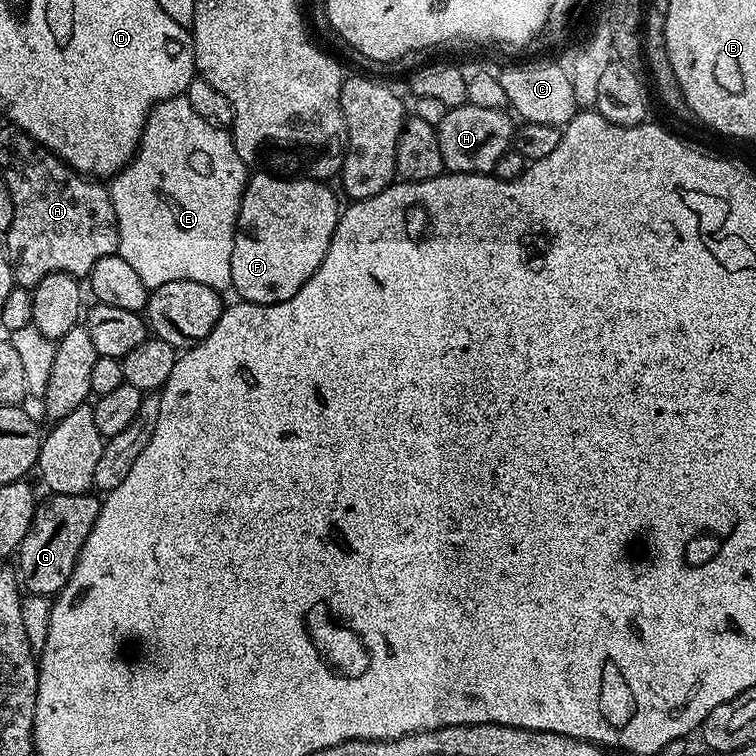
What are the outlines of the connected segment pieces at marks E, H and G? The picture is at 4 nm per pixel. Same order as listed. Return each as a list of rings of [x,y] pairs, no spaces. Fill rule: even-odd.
[[[187,95],[175,96],[169,100],[163,100],[148,113],[148,121],[144,127],[144,132],[140,135],[140,146],[136,150],[136,155],[129,160],[115,176],[110,180],[110,191],[112,193],[112,205],[114,214],[118,218],[118,234],[120,235],[119,256],[126,258],[130,262],[133,270],[138,270],[138,278],[150,290],[162,286],[166,282],[202,282],[202,286],[215,288],[217,292],[224,294],[232,288],[232,275],[230,274],[230,258],[234,250],[234,238],[236,237],[236,220],[240,217],[240,203],[244,187],[248,185],[250,175],[249,165],[238,158],[238,150],[234,150],[228,128],[218,128],[216,125],[206,122],[206,118],[201,118],[194,111],[194,106],[190,106]]]
[[[470,103],[449,108],[446,118],[435,125],[438,150],[442,150],[445,169],[452,174],[491,173],[498,158],[513,147],[514,123],[511,119],[513,117],[507,111],[486,110]]]
[[[55,494],[37,507],[30,530],[20,543],[18,557],[18,576],[23,587],[36,596],[55,597],[66,586],[80,557],[82,546],[100,513],[101,497],[96,494]]]

